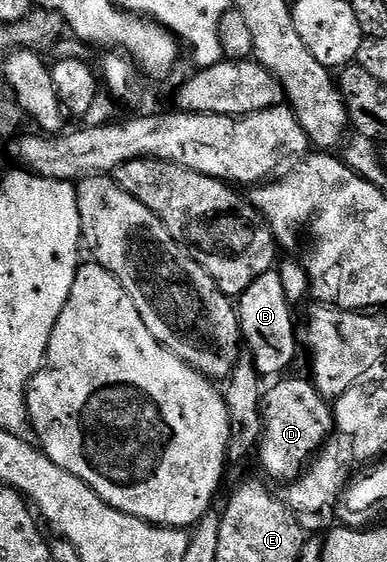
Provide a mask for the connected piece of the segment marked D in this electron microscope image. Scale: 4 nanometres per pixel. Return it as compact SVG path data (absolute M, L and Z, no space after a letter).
M288 377L267 386L262 397L262 432L258 454L260 465L276 481L296 480L324 447L334 428L334 409L322 394L312 386L311 380Z

